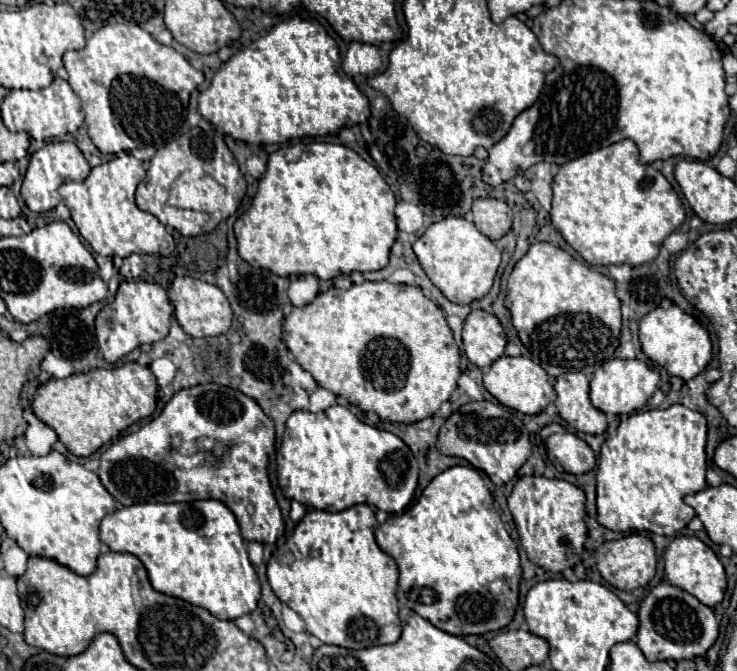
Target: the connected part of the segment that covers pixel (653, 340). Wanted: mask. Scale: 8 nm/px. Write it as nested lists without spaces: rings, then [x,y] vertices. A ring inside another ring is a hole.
[[[670,305],[668,309],[656,307],[652,309],[652,313],[644,315],[640,321],[640,343],[642,343],[642,351],[654,363],[662,365],[670,375],[676,375],[684,381],[702,373],[712,359],[710,333],[678,305]]]

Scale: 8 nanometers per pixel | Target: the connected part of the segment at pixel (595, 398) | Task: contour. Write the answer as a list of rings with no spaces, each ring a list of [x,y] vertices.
[[[610,359],[606,361],[590,381],[590,401],[596,409],[608,415],[628,415],[646,405],[660,383],[660,373],[638,359]]]

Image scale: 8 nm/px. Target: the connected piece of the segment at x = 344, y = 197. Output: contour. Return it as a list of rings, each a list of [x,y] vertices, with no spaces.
[[[294,143],[268,157],[268,169],[250,209],[234,223],[238,253],[250,265],[256,261],[262,269],[282,277],[312,273],[320,279],[332,279],[352,271],[378,271],[388,265],[390,247],[398,235],[394,205],[396,197],[388,183],[356,151],[338,143]]]

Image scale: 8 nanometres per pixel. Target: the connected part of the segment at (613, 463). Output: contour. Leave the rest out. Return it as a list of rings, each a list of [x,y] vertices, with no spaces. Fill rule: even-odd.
[[[670,405],[668,409],[652,409],[644,413],[628,415],[612,439],[602,445],[598,461],[598,523],[612,531],[650,531],[656,535],[674,537],[696,515],[690,505],[684,503],[688,493],[698,493],[706,487],[706,419],[702,413],[684,405]]]

